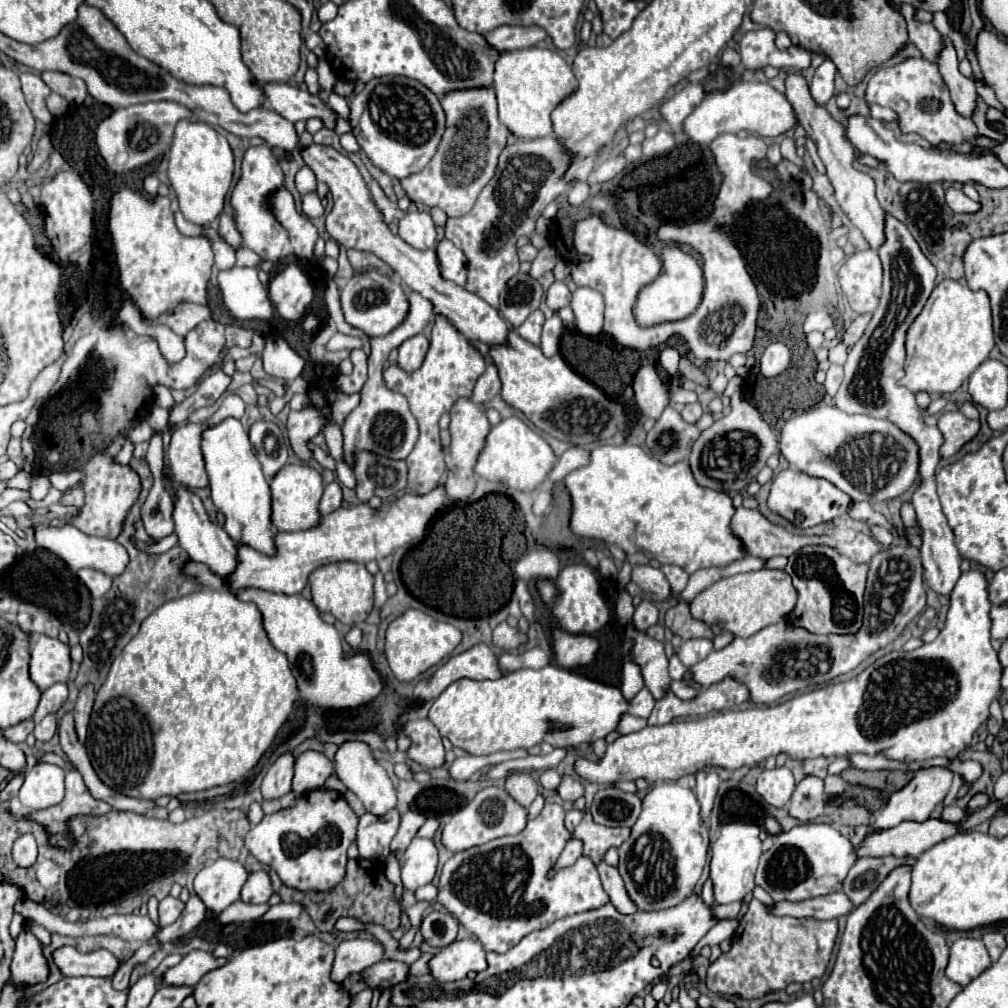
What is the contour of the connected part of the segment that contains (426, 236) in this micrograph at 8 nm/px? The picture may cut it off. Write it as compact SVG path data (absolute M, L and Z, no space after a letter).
M413 210L407 212L399 220L399 236L405 240L409 246L417 250L427 250L435 246L435 224L431 220L429 212L423 210Z

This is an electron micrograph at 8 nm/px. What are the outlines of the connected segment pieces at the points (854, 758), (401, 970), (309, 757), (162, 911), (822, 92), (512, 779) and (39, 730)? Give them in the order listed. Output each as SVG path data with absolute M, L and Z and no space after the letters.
M851 754L847 756L849 764L853 764L855 768L861 770L881 770L881 768L909 768L907 764L899 764L899 762L887 762L887 758L883 758L883 754L879 756L865 756L865 754Z
M379 960L373 966L369 966L367 970L361 972L361 980L369 986L369 988L377 988L377 986L391 986L391 984L399 984L407 978L407 970L409 966L403 962L395 962L395 960Z
M317 750L303 752L295 762L295 778L293 790L297 794L305 794L309 790L323 788L325 780L333 774L333 762Z
M167 896L165 900L161 900L159 902L159 922L161 922L161 926L173 924L181 916L183 910L185 910L185 904L179 898Z
M825 60L815 70L815 76L811 80L811 96L815 98L815 102L825 104L833 96L833 92L835 92L835 88L833 88L835 72L837 72L837 68L835 68L835 64L831 60Z
M509 774L505 778L505 788L525 808L529 808L529 804L535 800L539 792L537 782L529 774Z
M49 714L35 726L33 734L39 742L49 742L55 736L55 732L57 732L57 718L55 718L55 714Z

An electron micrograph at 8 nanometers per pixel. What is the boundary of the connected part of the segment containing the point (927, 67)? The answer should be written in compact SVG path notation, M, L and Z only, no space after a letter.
M913 58L903 64L877 70L869 80L865 100L869 104L893 108L899 114L899 128L905 134L917 132L933 146L937 146L939 142L949 142L949 144L971 142L971 138L977 134L977 126L973 118L961 116L955 110L955 104L951 102L947 84L943 82L939 68L933 62L927 62L925 58Z

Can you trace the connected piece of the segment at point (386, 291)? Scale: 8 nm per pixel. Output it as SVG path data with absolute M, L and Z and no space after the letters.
M369 270L369 272L355 274L345 284L345 288L341 290L341 308L343 308L345 320L351 326L361 328L371 338L375 338L375 336L387 336L391 330L403 324L403 320L409 314L409 300L397 282L393 282L389 276L377 270Z

